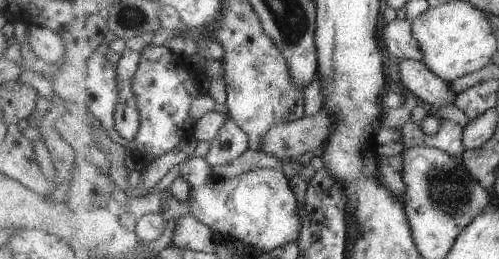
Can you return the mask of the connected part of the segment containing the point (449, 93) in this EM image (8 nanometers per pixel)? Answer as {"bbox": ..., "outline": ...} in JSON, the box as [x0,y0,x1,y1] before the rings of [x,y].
{"bbox":[398,59,458,110],"outline":[[[400,59],[398,69],[400,82],[424,103],[430,104],[437,110],[456,104],[458,94],[453,93],[450,82],[430,70],[426,63]]]}

